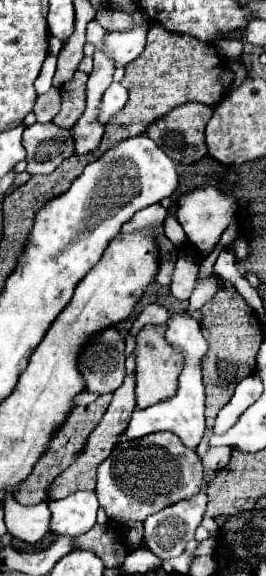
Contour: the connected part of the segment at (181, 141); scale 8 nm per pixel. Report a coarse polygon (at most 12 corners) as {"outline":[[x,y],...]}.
{"outline":[[187,102],[153,122],[147,136],[179,164],[207,154],[213,108]]}

